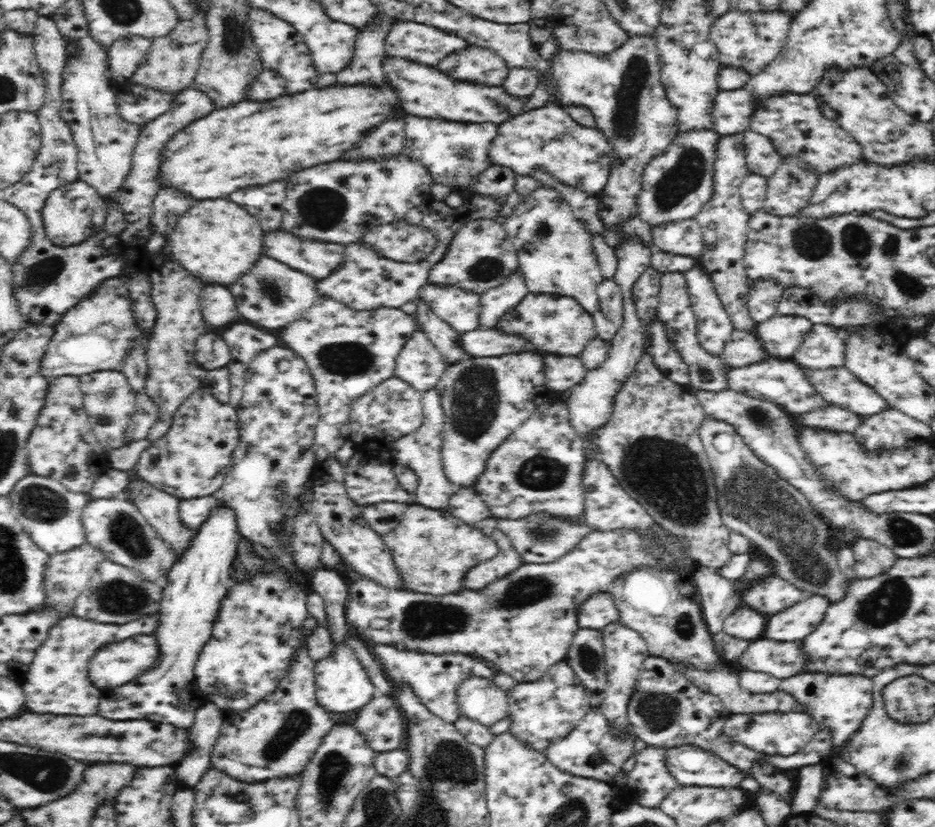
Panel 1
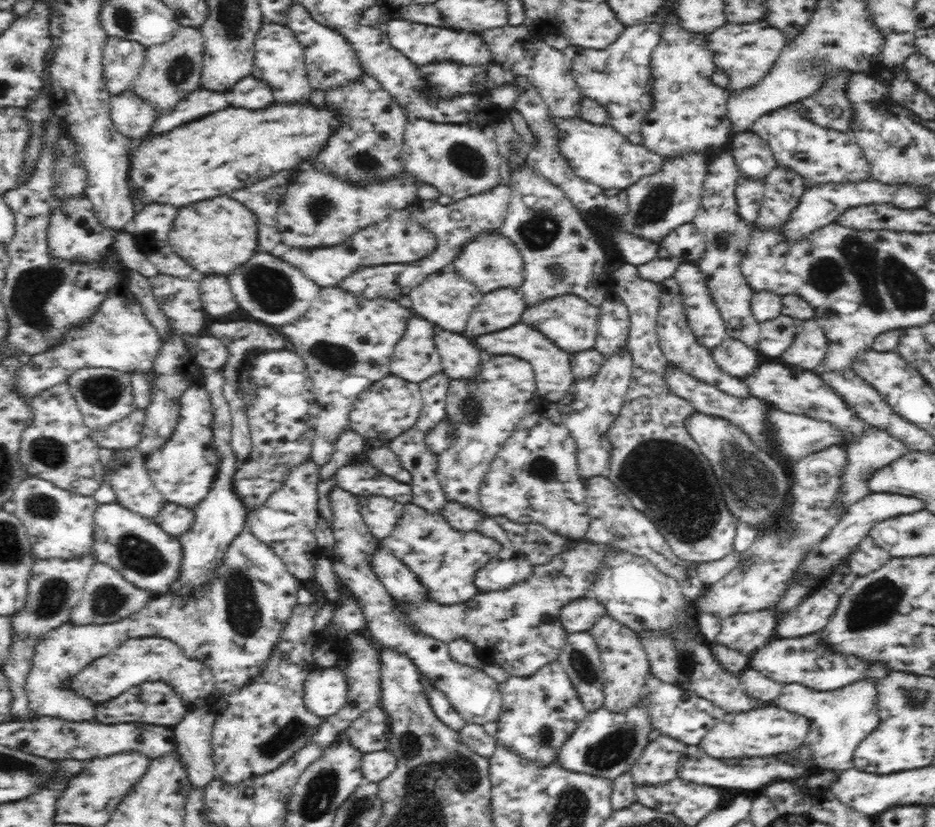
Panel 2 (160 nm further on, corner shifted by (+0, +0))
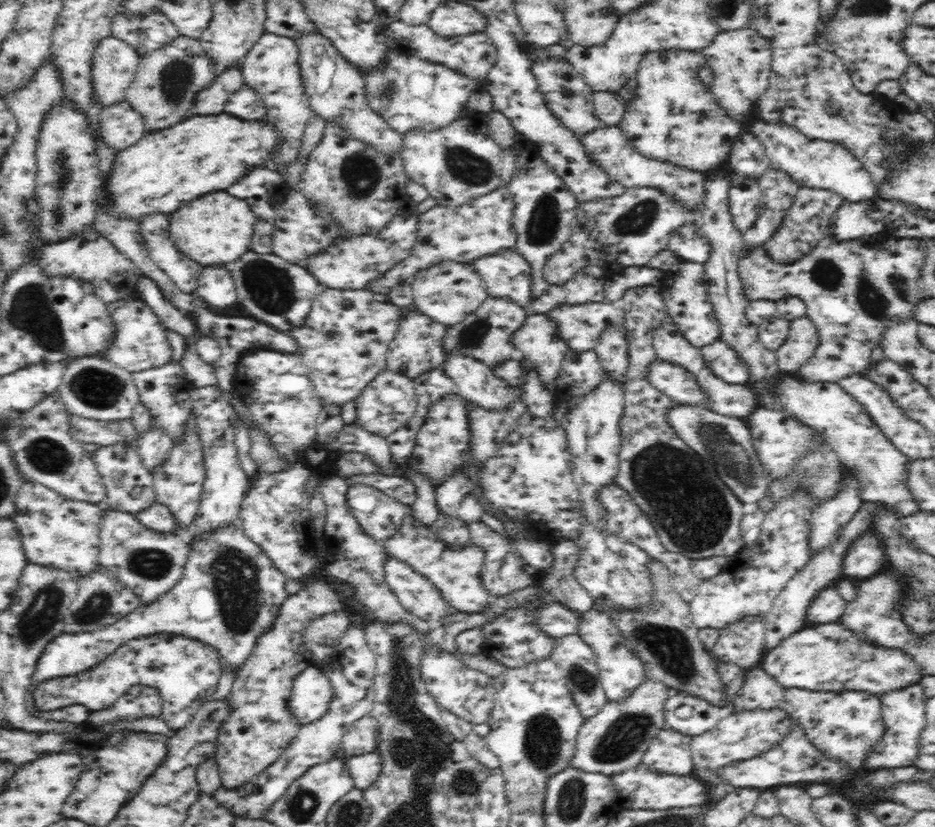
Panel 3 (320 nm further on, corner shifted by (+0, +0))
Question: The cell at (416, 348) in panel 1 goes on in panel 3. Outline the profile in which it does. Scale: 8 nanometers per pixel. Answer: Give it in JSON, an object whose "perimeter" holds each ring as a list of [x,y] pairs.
{"perimeter":[[[413,309],[412,312],[408,310],[408,314],[402,315],[398,330],[390,341],[386,357],[388,370],[415,379],[425,372],[441,368],[446,358],[442,349],[446,331],[444,325],[431,320],[428,316],[414,312]]]}

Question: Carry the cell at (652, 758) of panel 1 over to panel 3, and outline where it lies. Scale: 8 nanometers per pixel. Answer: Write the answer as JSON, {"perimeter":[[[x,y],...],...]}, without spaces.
{"perimeter":[[[663,728],[650,741],[642,763],[662,774],[686,776],[693,772],[690,743],[692,737],[676,730]]]}

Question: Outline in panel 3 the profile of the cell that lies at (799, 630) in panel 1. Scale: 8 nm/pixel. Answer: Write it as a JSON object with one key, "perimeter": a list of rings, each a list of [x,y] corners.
{"perimeter":[[[828,586],[820,591],[816,600],[810,604],[806,612],[806,624],[826,624],[826,622],[836,622],[842,614],[847,604],[838,594],[838,589]]]}

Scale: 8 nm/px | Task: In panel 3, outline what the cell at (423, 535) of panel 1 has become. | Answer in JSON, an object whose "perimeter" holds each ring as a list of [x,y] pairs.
{"perimeter":[[[411,513],[404,516],[403,523],[394,536],[383,542],[390,557],[409,564],[416,572],[424,575],[442,593],[448,606],[463,613],[479,612],[486,608],[492,595],[484,587],[481,579],[485,552],[477,545],[468,542],[464,546],[449,546],[437,535],[435,525],[424,526],[417,523]]]}

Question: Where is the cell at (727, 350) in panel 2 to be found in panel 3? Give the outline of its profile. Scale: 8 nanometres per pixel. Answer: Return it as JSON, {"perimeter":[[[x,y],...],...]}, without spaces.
{"perimeter":[[[724,341],[703,346],[701,351],[704,362],[718,378],[730,384],[748,384],[748,365]]]}

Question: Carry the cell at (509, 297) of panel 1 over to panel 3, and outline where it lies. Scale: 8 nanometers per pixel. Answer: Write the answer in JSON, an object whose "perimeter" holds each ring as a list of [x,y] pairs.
{"perimeter":[[[489,296],[476,312],[468,314],[462,322],[447,328],[442,349],[446,355],[457,352],[462,356],[475,358],[492,369],[504,360],[512,360],[510,354],[513,348],[511,348],[510,338],[527,318],[526,310],[514,301]]]}

